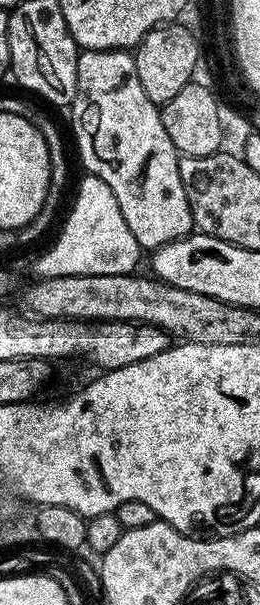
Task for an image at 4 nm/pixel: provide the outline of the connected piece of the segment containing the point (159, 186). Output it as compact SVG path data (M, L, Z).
M87 49L77 54L77 94L71 106L73 112L73 137L77 140L77 153L81 156L81 161L85 164L84 172L93 174L99 179L107 183L114 192L119 203L119 210L122 211L127 226L131 229L131 233L135 235L142 250L152 251L163 247L167 243L177 241L180 237L188 237L194 232L195 226L193 216L191 215L191 207L187 203L187 191L183 191L183 179L179 179L179 154L175 143L171 143L171 135L167 135L167 127L163 127L163 119L158 102L152 101L147 95L147 91L143 91L143 83L139 83L139 71L137 70L137 58L132 52L123 49L108 49L107 51L95 51Z

